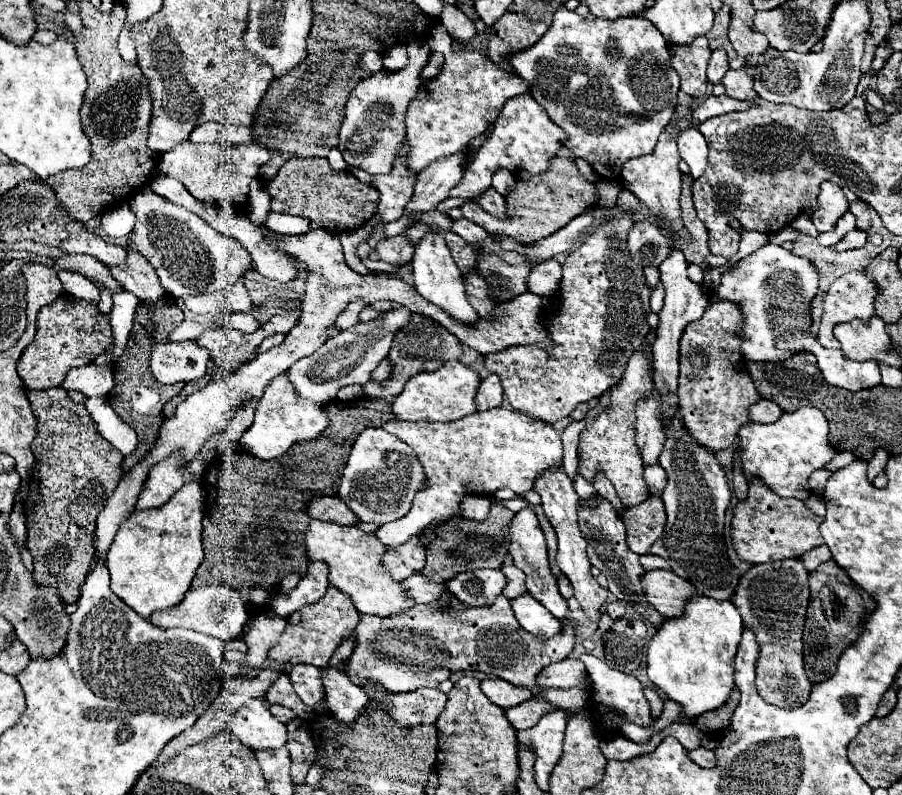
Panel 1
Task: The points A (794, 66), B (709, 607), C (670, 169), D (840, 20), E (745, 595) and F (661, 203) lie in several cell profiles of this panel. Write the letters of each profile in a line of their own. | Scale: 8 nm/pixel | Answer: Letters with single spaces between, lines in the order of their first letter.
A D
B
C F
E

